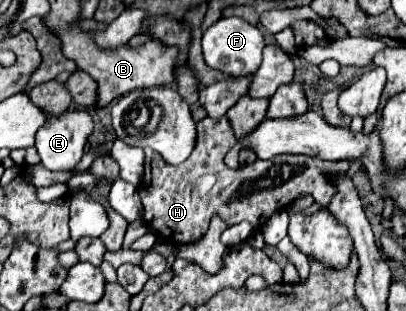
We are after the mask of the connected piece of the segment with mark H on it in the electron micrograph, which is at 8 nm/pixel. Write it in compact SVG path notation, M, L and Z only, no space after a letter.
M206 117L206 119L202 119L202 121L198 123L196 147L194 147L194 151L190 153L190 157L188 157L184 163L180 163L180 165L168 165L156 151L146 151L144 177L142 177L142 181L140 181L140 195L142 195L142 203L144 203L144 215L142 215L142 217L144 217L146 225L148 225L162 241L168 241L168 243L174 243L174 245L184 245L184 243L198 241L198 239L208 231L210 219L212 219L214 215L218 215L226 225L240 223L242 219L256 219L256 215L260 215L260 225L262 225L262 215L272 215L274 211L278 211L278 209L280 209L280 199L296 199L298 195L304 195L304 193L312 195L314 201L316 201L318 205L328 207L330 201L332 201L332 197L334 197L334 181L326 181L326 177L322 177L322 173L328 173L328 171L338 173L338 169L348 169L348 165L350 165L350 161L322 161L322 159L316 159L316 157L302 157L302 155L278 155L278 157L272 157L272 159L268 159L268 161L256 159L252 165L248 165L248 167L238 167L238 169L234 171L234 169L228 169L228 167L224 165L224 161L222 161L224 155L234 147L234 139L236 139L236 137L234 137L234 133L232 133L232 125L230 125L228 117L222 117L222 119L210 119L210 117Z

